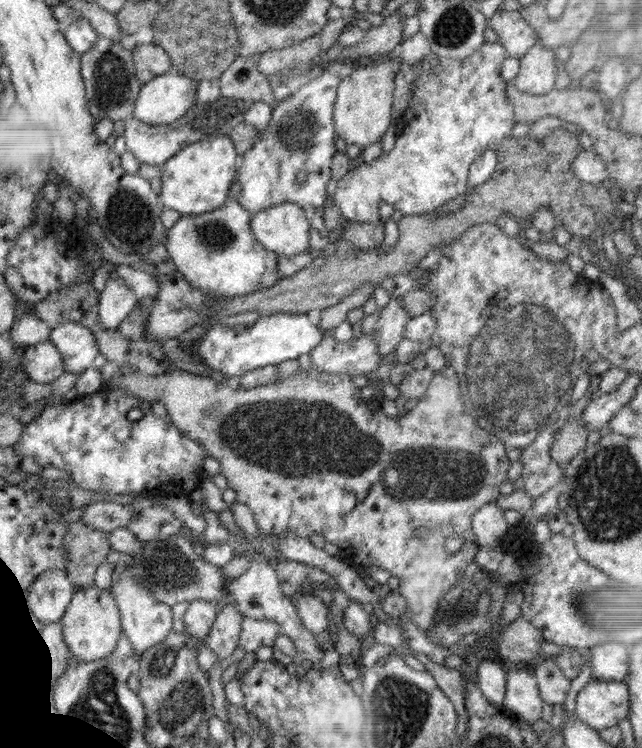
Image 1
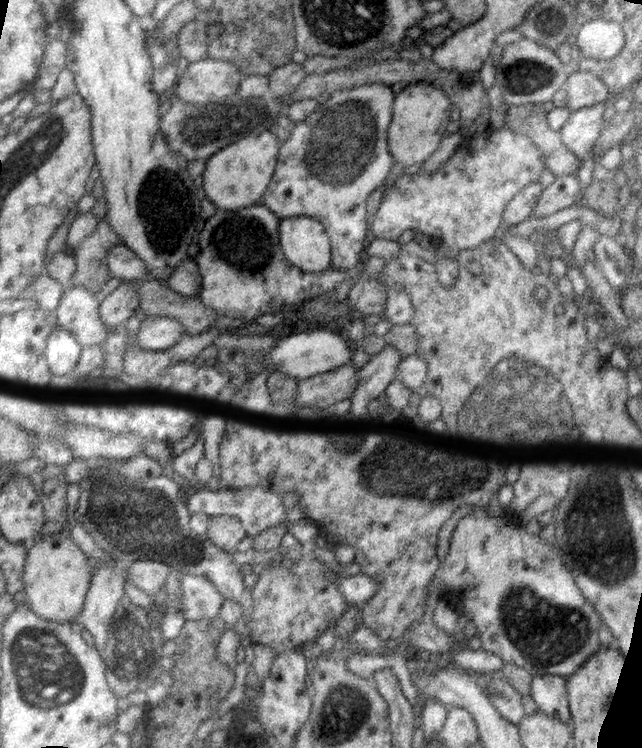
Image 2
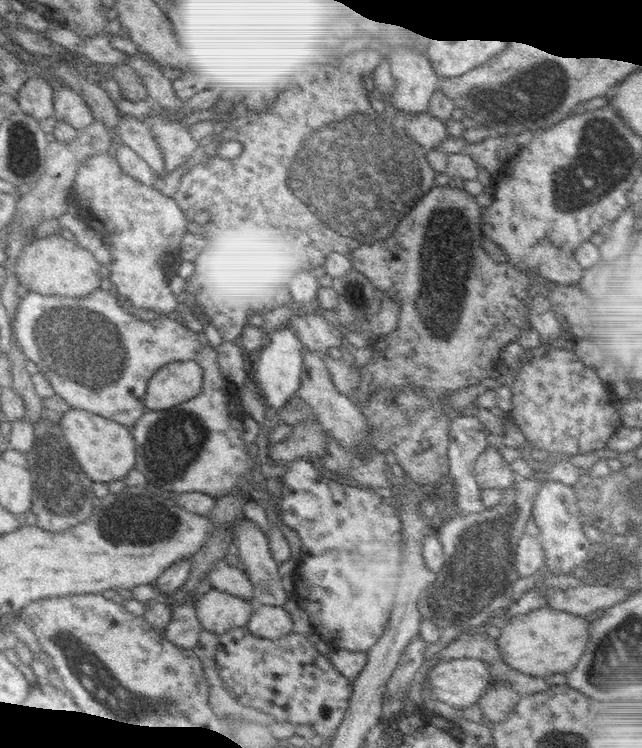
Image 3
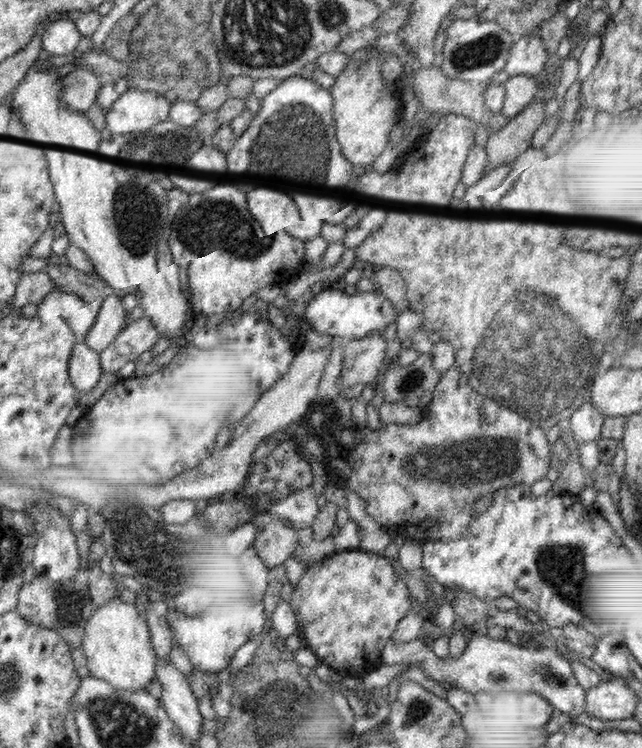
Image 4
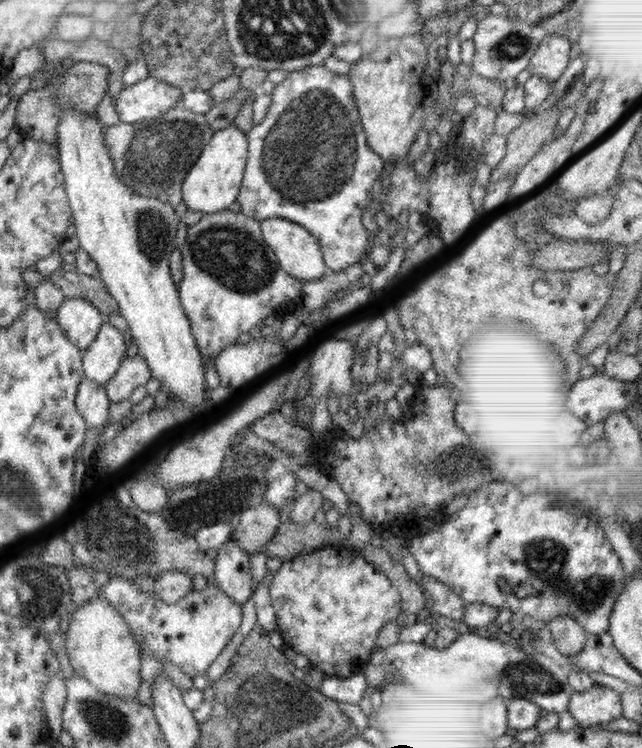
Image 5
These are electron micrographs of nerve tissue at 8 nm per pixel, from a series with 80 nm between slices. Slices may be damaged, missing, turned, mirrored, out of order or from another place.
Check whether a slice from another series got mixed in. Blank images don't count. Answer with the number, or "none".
none

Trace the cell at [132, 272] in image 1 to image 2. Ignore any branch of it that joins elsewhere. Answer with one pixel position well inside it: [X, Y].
[123, 265]

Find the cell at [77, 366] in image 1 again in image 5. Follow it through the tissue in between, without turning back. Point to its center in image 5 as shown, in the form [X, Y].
[79, 321]

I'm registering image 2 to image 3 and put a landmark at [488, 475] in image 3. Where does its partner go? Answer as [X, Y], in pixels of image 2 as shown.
[226, 526]

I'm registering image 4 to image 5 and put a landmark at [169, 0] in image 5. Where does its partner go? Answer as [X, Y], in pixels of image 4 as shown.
[155, 9]

